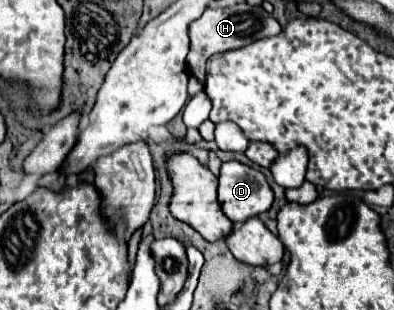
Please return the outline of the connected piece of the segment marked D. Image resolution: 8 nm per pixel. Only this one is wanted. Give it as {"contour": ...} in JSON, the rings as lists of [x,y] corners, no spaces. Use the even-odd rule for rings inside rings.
{"contour":[[[226,161],[218,175],[218,201],[234,223],[258,217],[272,207],[274,193],[264,175],[244,163]]]}

